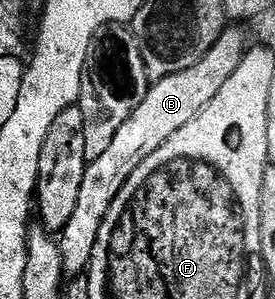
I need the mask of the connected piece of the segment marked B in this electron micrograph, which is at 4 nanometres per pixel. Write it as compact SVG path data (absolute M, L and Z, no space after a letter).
M229 25L214 40L210 52L198 60L198 64L190 64L190 68L182 68L182 72L174 72L174 76L166 76L162 80L152 82L146 96L138 108L118 128L114 140L98 156L98 160L88 163L86 176L82 176L82 188L78 188L78 204L74 204L74 212L64 230L59 231L58 245L62 256L62 268L69 279L79 278L85 273L94 256L94 244L98 240L98 232L102 228L102 220L106 220L106 212L110 212L110 204L114 204L114 196L122 192L126 180L134 176L134 168L146 160L146 156L154 156L178 128L186 128L218 92L226 85L226 80L234 76L238 64L242 64L242 56L246 49L244 34L239 25Z

